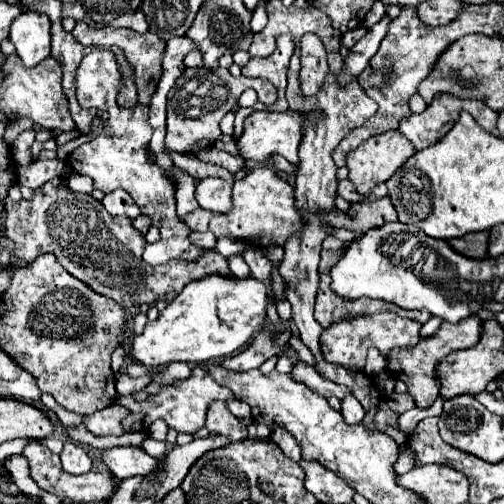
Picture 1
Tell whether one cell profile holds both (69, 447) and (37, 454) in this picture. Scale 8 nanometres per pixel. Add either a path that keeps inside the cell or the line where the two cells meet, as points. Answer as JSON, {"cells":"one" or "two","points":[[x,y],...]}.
{"cells":"two","points":[[59,455],[62,467],[72,475],[83,475],[84,473],[88,473],[88,471],[91,470]]}

